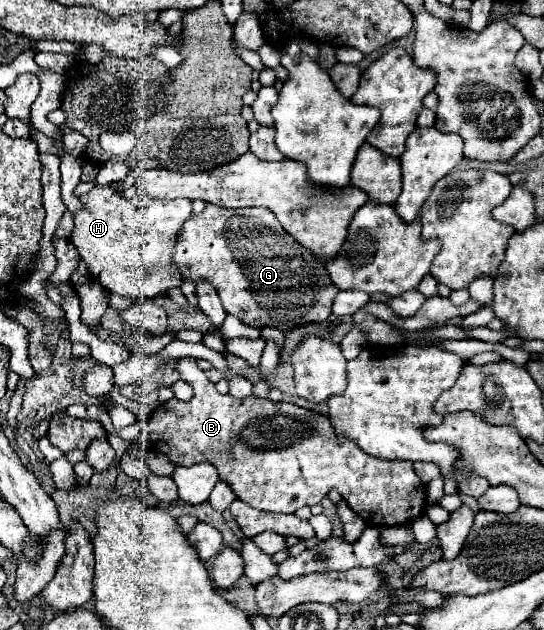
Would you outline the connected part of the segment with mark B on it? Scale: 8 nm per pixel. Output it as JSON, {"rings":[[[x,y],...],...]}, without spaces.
{"rings":[[[178,359],[178,371],[184,381],[194,389],[194,399],[182,403],[170,399],[156,407],[148,419],[148,435],[152,449],[164,453],[174,465],[190,467],[194,463],[208,461],[218,469],[222,481],[230,485],[234,495],[250,507],[274,513],[294,513],[304,505],[320,503],[332,489],[336,489],[344,501],[358,513],[368,525],[404,525],[418,519],[424,513],[426,489],[420,477],[412,469],[412,461],[384,461],[366,455],[356,443],[336,437],[326,415],[296,407],[292,403],[274,403],[270,399],[234,399],[232,395],[220,395],[206,373],[196,365],[196,359]]]}

